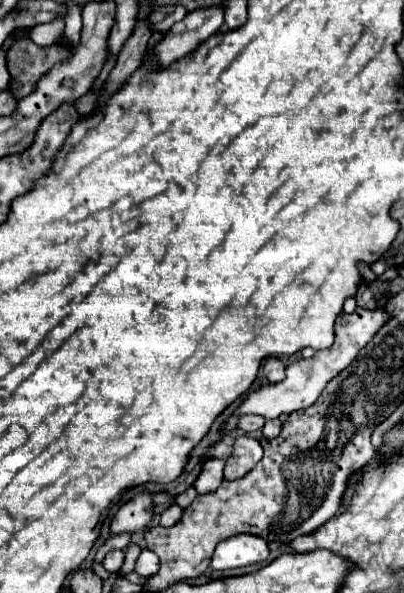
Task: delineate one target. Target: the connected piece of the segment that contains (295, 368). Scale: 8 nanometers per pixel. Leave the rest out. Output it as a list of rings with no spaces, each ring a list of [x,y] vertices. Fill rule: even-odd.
[[[357,307],[355,313],[347,315],[347,313],[339,313],[337,321],[335,321],[335,343],[325,349],[325,351],[317,351],[311,359],[299,359],[295,363],[291,363],[287,367],[287,377],[281,383],[275,385],[265,385],[259,391],[249,393],[249,397],[241,403],[241,407],[235,411],[235,415],[229,419],[227,423],[227,431],[237,429],[237,419],[241,415],[253,413],[253,415],[261,415],[265,419],[275,419],[281,413],[293,413],[297,409],[307,409],[311,407],[317,397],[321,395],[321,391],[325,389],[325,385],[339,373],[343,371],[353,359],[355,355],[373,339],[373,335],[381,329],[381,325],[387,323],[387,311],[385,309],[363,309]]]

